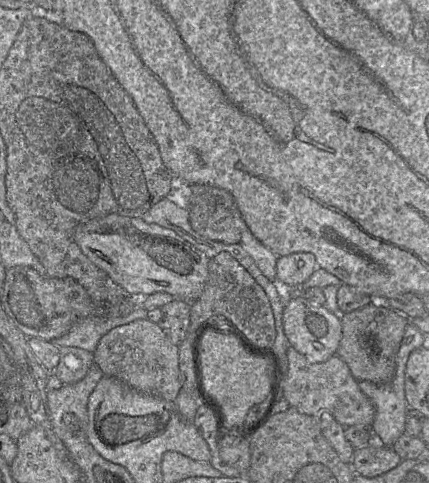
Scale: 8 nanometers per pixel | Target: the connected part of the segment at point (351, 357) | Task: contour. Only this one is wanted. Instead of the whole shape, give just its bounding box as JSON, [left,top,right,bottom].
[335,301,409,384]

